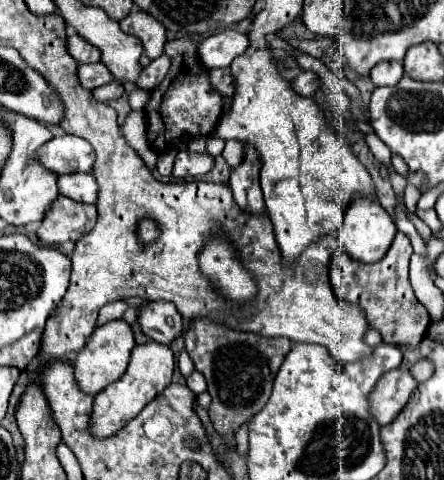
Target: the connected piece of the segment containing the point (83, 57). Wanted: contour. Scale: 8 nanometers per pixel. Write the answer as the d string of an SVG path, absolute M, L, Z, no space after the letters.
M80 35L68 37L68 53L78 61L78 63L98 63L100 53L96 47L88 45Z

